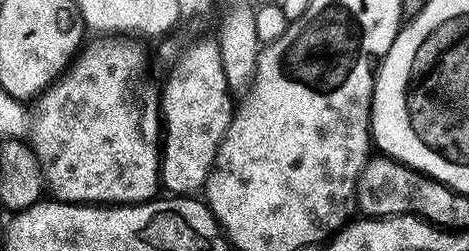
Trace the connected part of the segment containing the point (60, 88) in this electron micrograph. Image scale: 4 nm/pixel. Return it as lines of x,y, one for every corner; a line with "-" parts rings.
108,34
96,38
93,44
85,43
72,63
64,69
64,75
55,80
45,92
41,92
35,101
34,115
30,120
30,143
38,162
44,171
44,182
47,191
57,200
66,204
145,204
147,200
161,191
160,161
162,159
162,100
152,92
140,92
140,75
148,64
148,52
143,48
139,39
127,34

